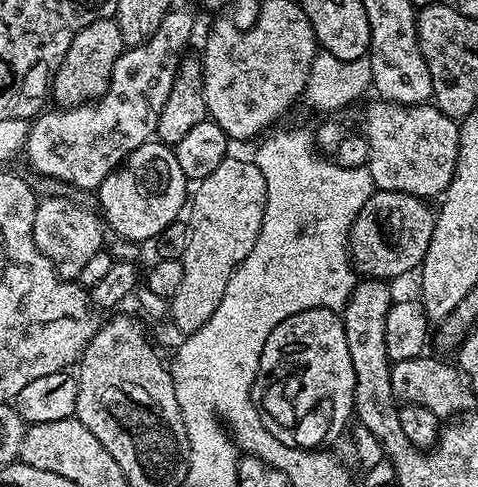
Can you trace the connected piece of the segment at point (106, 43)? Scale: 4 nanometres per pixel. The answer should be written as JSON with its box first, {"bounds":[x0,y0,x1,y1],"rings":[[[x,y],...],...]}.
{"bounds":[52,17,124,107],"rings":[[[105,17],[96,23],[88,23],[88,27],[84,27],[84,31],[76,35],[76,39],[72,39],[56,71],[52,97],[59,102],[55,102],[62,107],[73,107],[89,105],[103,97],[108,91],[108,83],[116,67],[116,59],[122,52],[124,52],[124,46],[117,21]]]}

